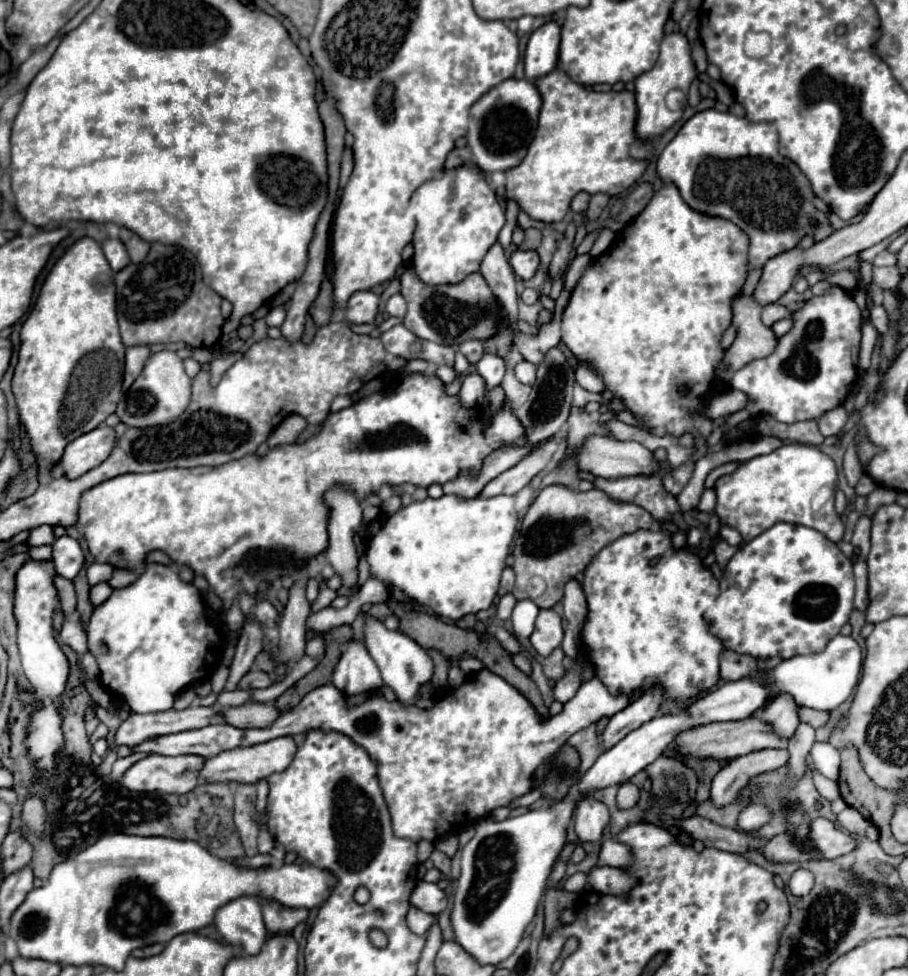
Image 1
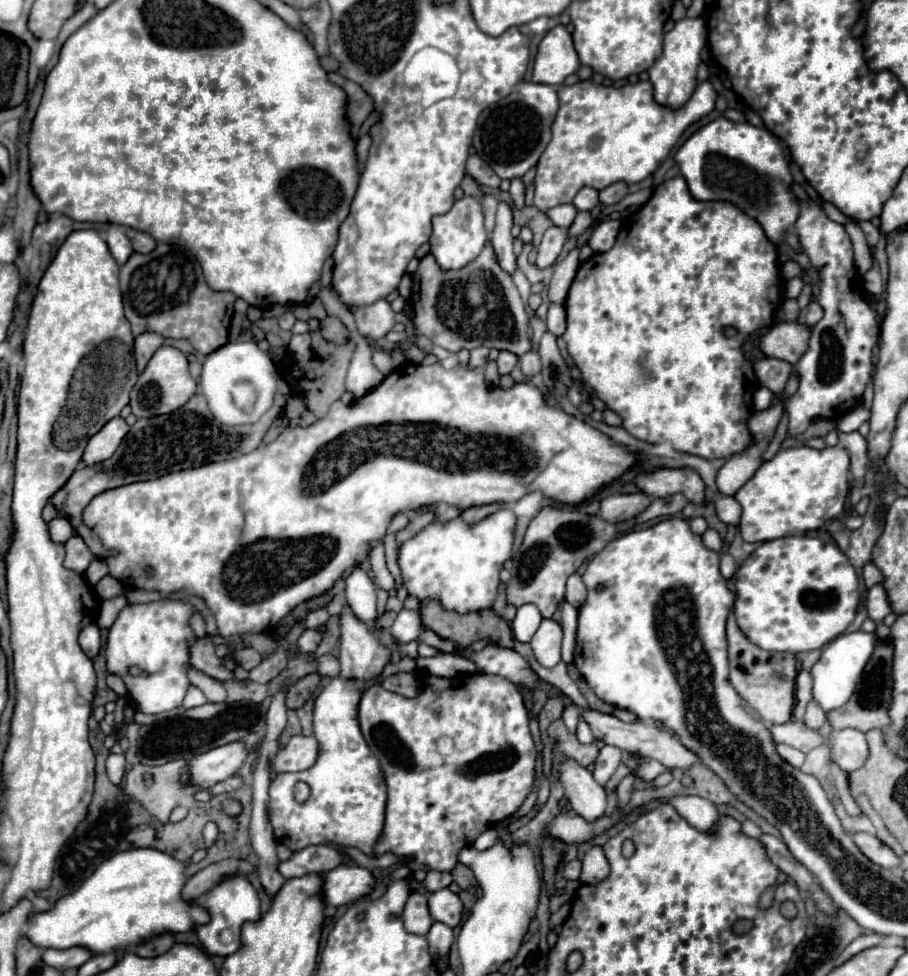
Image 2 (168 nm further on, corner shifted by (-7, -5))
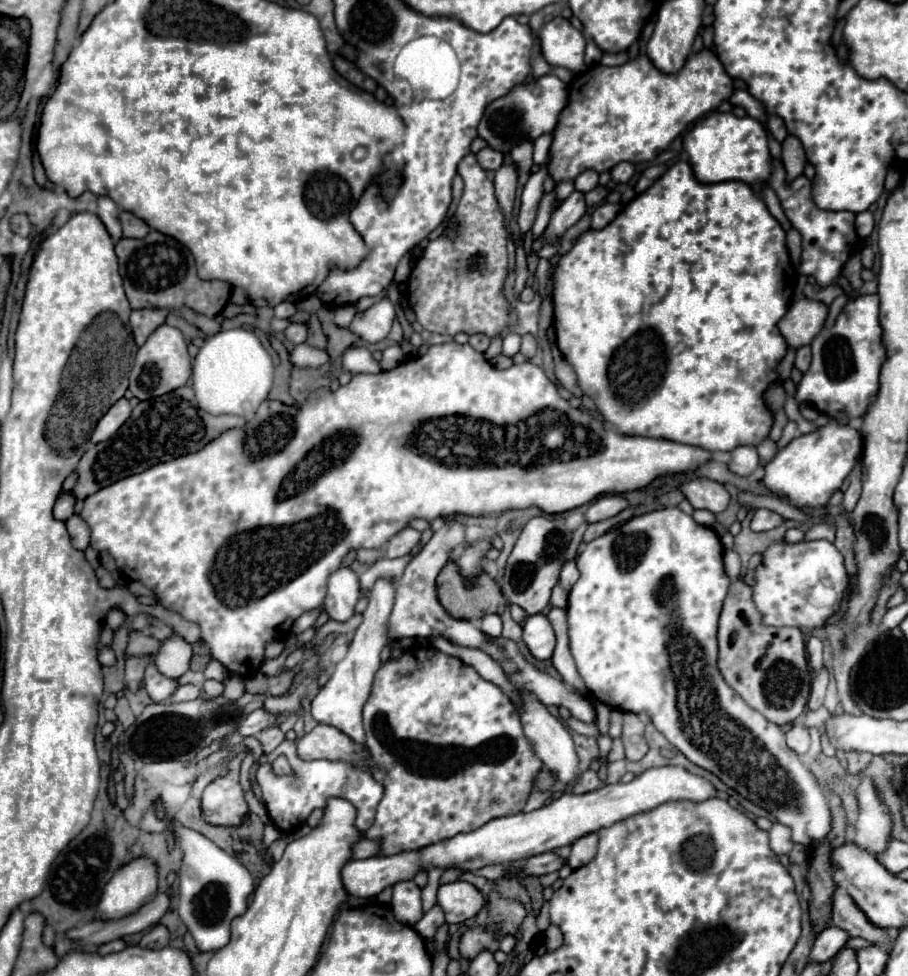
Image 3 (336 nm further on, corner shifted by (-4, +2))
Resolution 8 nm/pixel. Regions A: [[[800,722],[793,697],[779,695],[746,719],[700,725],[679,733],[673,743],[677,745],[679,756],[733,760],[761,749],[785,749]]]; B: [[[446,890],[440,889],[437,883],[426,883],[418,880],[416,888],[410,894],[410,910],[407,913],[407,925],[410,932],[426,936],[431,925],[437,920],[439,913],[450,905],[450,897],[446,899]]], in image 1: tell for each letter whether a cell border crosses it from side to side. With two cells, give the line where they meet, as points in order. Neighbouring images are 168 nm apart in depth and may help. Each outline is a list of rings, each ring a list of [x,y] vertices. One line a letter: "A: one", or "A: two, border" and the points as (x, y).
A: two, border (751, 716), (763, 720), (780, 737), (787, 740)
B: two, border (411, 906), (413, 905), (436, 916)

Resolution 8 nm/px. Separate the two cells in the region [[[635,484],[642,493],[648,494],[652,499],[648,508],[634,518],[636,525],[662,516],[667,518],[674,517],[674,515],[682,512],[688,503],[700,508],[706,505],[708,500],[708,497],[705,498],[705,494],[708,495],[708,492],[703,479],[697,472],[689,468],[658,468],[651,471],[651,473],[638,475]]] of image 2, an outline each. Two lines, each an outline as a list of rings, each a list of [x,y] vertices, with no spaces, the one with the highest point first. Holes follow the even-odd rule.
[[[658,468],[651,473],[638,475],[635,484],[651,499],[683,494],[688,503],[698,508],[706,505],[708,500],[708,497],[705,498],[708,492],[703,479],[689,468]]]
[[[675,494],[668,498],[654,498],[648,508],[634,518],[634,522],[638,525],[662,516],[674,517],[682,512],[686,505],[688,500],[683,494]]]

